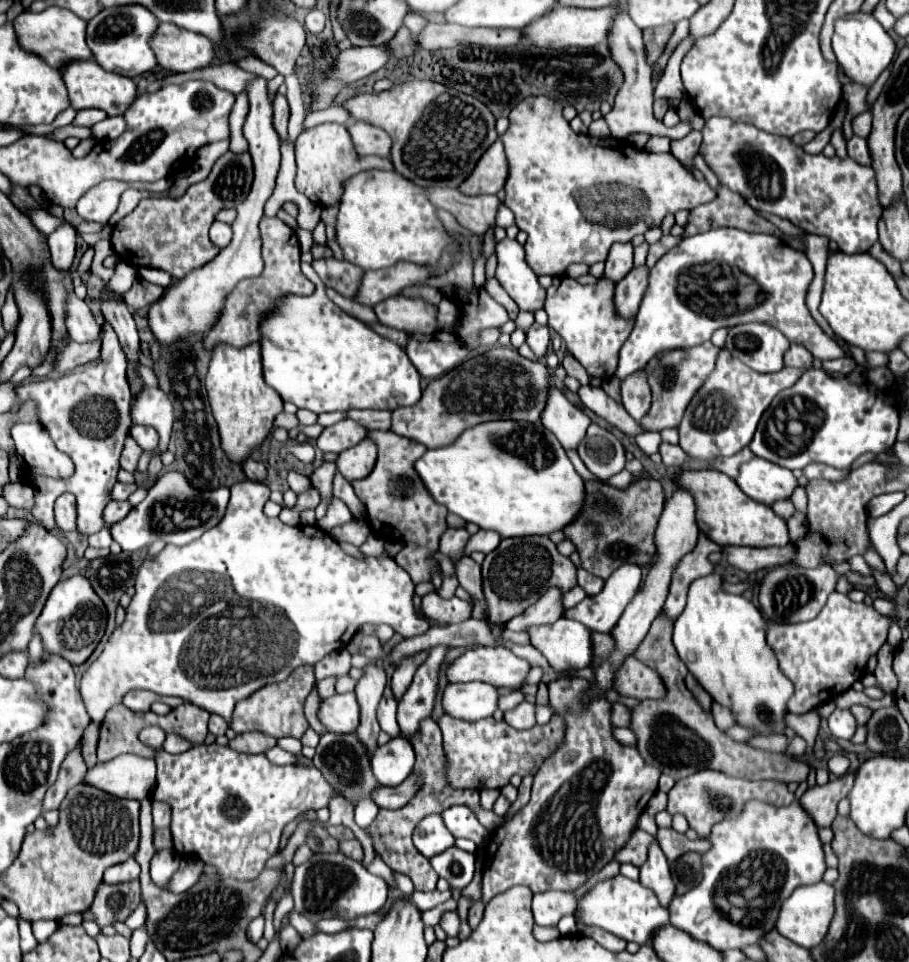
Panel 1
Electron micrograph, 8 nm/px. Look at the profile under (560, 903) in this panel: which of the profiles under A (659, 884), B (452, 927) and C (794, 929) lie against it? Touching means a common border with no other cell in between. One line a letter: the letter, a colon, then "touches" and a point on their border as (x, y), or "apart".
A: apart
B: apart
C: apart

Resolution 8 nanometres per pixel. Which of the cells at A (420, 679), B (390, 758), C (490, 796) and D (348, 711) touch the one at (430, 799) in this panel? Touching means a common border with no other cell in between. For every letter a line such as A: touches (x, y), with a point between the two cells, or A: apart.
A: touches (418, 726)
B: touches (414, 753)
C: touches (482, 806)
D: apart

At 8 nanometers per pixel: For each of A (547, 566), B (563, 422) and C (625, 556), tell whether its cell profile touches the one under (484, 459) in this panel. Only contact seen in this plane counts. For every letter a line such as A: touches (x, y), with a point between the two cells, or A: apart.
A: touches (526, 535)
B: touches (553, 434)
C: touches (579, 509)

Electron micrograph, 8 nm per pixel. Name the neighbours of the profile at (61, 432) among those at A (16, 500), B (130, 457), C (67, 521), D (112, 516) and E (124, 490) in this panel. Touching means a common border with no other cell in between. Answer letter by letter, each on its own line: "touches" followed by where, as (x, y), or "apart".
A: touches (33, 493)
B: touches (121, 451)
C: touches (75, 504)
D: touches (102, 513)
E: touches (111, 489)

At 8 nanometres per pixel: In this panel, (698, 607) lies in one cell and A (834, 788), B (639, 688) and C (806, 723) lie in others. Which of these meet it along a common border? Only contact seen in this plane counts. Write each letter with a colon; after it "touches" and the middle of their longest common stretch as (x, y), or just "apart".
A: apart
B: apart
C: touches (785, 723)

